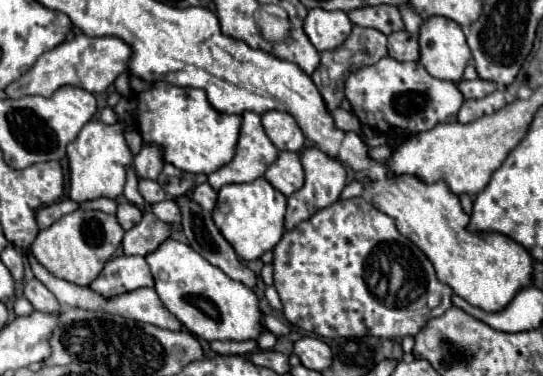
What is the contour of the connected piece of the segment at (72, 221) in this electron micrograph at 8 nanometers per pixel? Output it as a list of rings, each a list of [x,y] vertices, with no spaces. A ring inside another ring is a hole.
[[[77,209],[57,219],[57,223],[53,223],[49,229],[39,231],[37,239],[31,245],[31,253],[55,277],[85,287],[101,273],[103,265],[115,255],[117,247],[121,245],[123,233],[125,231],[121,229],[115,215]]]

